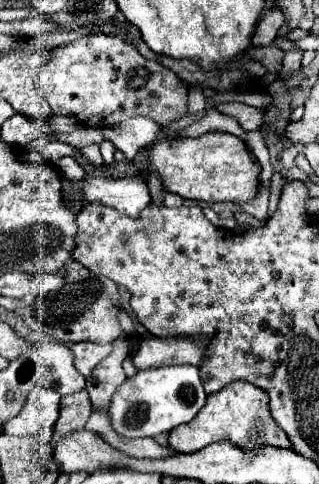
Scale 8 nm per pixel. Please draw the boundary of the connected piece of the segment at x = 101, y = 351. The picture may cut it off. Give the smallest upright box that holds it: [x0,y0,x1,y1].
[72,343,112,377]

